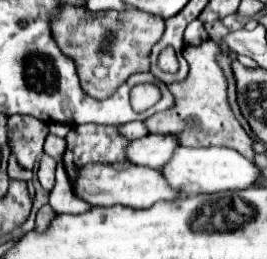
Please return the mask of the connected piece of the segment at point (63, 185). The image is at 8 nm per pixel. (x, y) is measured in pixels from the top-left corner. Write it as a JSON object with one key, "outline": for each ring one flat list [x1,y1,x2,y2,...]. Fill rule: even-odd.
{"outline":[[57,164,57,182,49,194,49,204,55,212,69,212,69,214,81,214,81,212,87,212,93,208,91,204,85,204,83,200,73,196,71,180,69,180,63,164]]}

